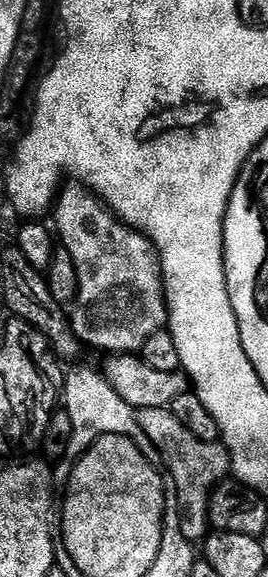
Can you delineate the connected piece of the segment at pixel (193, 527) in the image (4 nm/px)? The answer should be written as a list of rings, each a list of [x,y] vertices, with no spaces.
[[[165,407],[136,411],[135,420],[141,425],[141,433],[145,433],[145,437],[149,437],[151,444],[163,455],[169,483],[177,497],[181,533],[192,545],[206,540],[209,534],[207,509],[211,504],[211,493],[228,478],[231,471],[231,456],[227,448],[222,442],[197,441],[197,437],[193,437],[193,433],[189,433],[189,429],[185,429],[185,425],[181,425],[181,421],[177,421],[177,417],[173,417],[171,410]]]

